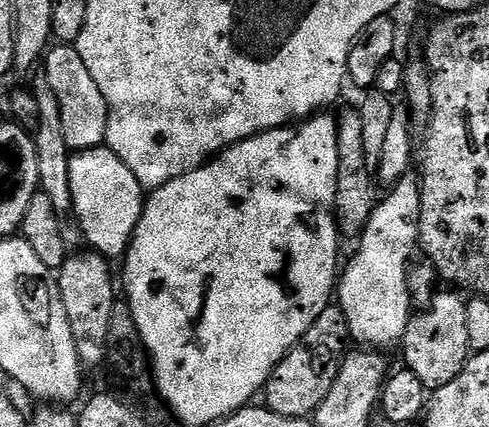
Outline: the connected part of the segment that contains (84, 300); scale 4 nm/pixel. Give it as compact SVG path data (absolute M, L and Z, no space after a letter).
M73 252L66 257L65 262L61 266L59 273L56 275L57 287L61 290L61 299L63 300L63 308L67 308L67 324L71 324L71 336L75 336L75 348L77 349L77 355L81 361L82 367L89 368L89 366L105 366L107 359L105 357L105 341L107 340L107 327L111 324L111 308L115 301L115 295L113 295L113 274L109 271L111 266L110 259L104 258L101 254L96 252L88 252L89 254L77 254L81 252Z

